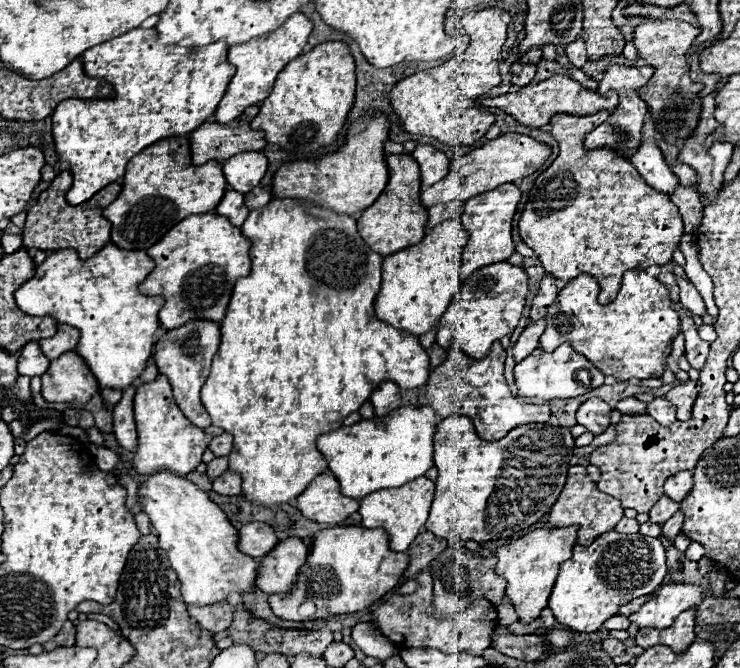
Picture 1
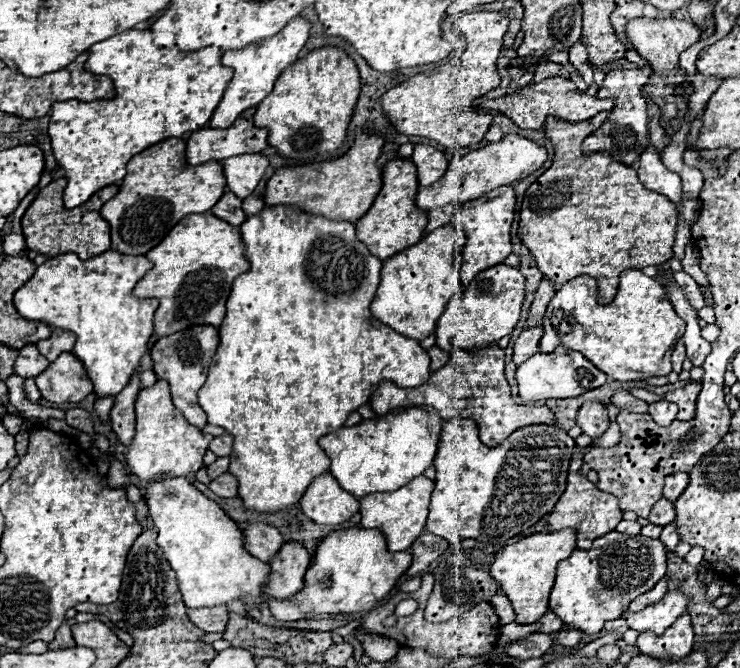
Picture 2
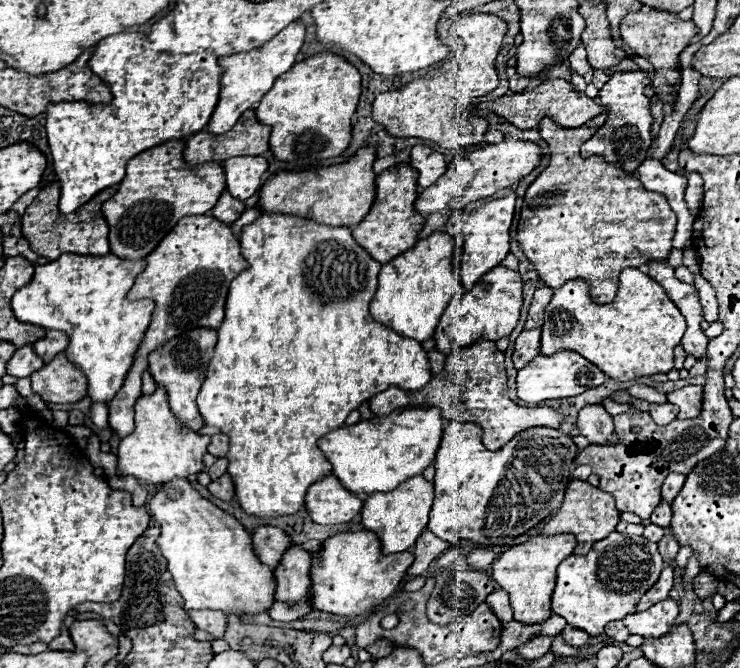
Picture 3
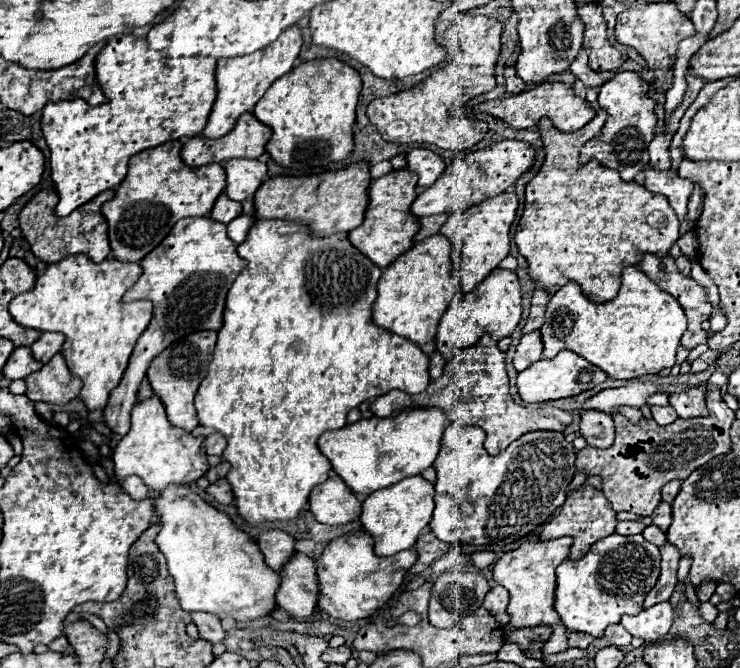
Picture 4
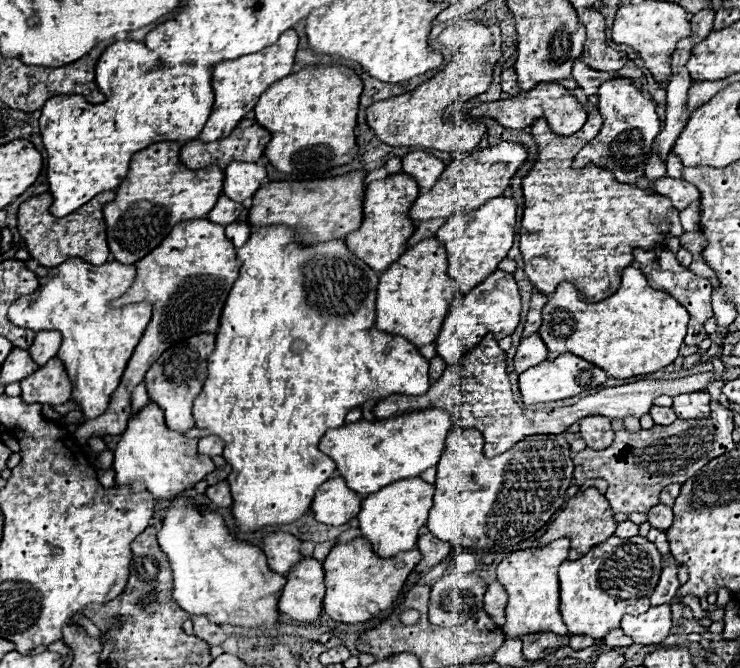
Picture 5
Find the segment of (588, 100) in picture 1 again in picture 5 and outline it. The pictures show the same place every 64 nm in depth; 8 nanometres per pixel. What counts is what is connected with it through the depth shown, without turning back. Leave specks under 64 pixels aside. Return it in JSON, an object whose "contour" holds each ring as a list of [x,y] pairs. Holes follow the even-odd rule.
{"contour":[[[542,82],[536,88],[532,88],[530,92],[520,92],[514,98],[508,100],[496,100],[496,102],[486,102],[469,111],[471,117],[490,116],[494,118],[498,124],[502,124],[504,128],[512,128],[512,130],[522,130],[532,126],[532,122],[536,122],[536,118],[546,118],[548,126],[562,136],[570,136],[574,132],[578,132],[586,118],[588,112],[582,108],[582,104],[570,94],[570,90],[566,90],[560,84],[552,84],[552,82]]]}

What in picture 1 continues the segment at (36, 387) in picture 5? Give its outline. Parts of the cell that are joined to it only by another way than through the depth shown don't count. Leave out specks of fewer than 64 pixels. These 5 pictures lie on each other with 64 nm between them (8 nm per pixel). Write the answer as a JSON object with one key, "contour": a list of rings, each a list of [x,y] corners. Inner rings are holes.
{"contour":[[[66,352],[50,362],[48,372],[42,376],[42,396],[48,402],[88,402],[98,392],[98,380],[88,370],[86,362],[76,352]]]}

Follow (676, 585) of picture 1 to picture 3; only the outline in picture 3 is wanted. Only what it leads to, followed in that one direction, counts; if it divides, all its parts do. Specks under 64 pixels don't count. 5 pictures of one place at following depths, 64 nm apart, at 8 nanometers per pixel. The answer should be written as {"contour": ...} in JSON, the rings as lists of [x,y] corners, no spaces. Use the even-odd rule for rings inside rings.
{"contour":[[[666,598],[644,612],[628,614],[624,618],[624,624],[632,634],[640,634],[646,638],[660,638],[666,634],[666,630],[672,628],[678,612],[680,612],[680,602]]]}

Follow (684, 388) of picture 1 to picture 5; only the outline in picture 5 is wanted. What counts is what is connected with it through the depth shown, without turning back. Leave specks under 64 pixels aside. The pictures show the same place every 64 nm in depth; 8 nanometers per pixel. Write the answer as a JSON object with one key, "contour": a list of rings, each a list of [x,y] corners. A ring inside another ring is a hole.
{"contour":[[[690,392],[690,394],[678,394],[672,398],[674,404],[674,412],[678,414],[678,418],[682,420],[690,420],[690,418],[706,418],[706,414],[710,414],[710,406],[708,406],[708,392]]]}

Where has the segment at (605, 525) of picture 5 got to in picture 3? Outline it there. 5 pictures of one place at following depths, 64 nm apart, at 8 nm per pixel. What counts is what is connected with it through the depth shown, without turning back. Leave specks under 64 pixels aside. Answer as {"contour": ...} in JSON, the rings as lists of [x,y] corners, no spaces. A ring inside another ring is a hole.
{"contour":[[[572,476],[570,482],[568,482],[568,488],[566,488],[566,494],[564,494],[564,500],[562,500],[560,508],[552,514],[552,518],[544,526],[542,534],[544,536],[564,534],[564,532],[574,534],[576,540],[578,540],[574,554],[588,554],[588,550],[592,548],[594,542],[606,538],[610,532],[614,532],[618,522],[620,522],[620,512],[614,506],[614,496],[598,490],[596,486],[590,486],[586,480],[576,480]]]}

